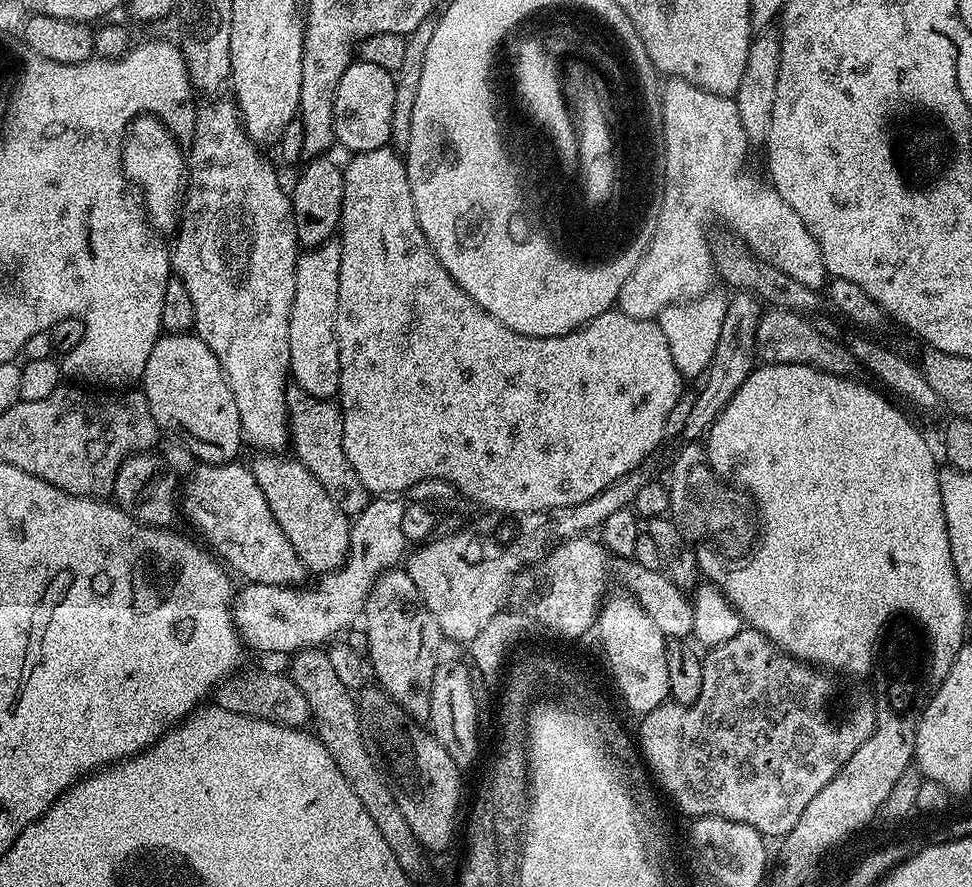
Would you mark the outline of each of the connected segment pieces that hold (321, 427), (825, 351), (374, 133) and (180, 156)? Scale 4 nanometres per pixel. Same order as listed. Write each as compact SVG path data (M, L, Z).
M289 386L286 390L286 406L288 407L288 430L290 433L290 448L295 459L300 461L314 478L330 494L334 506L342 510L349 518L355 518L362 510L366 510L370 493L362 486L362 478L354 474L354 466L346 458L344 449L344 414L340 411L335 399L323 400L314 398L306 390Z
M768 310L758 322L756 355L765 364L801 364L829 372L835 376L851 377L858 363L845 343L826 338L815 329L813 321L801 313L785 310Z
M357 59L348 65L348 69L338 78L338 86L334 90L334 134L335 143L341 144L348 154L369 152L389 147L394 122L394 86L393 73L382 70L382 66L374 66L374 62Z
M141 114L137 116L135 120L129 124L124 138L123 166L125 177L135 185L138 190L139 188L142 189L140 196L145 208L145 215L153 229L160 234L165 234L164 232L169 232L170 234L177 229L182 210L186 162L183 151L181 148L179 150L174 139L176 138L173 136L171 129L151 114Z

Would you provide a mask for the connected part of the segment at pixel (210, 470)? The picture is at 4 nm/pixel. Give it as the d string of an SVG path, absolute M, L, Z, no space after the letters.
M197 463L187 473L185 480L188 481L185 484L183 481L182 491L178 496L182 516L204 535L203 543L237 577L245 576L243 579L247 583L303 585L310 576L308 569L302 558L298 558L294 546L290 546L286 534L282 534L282 526L274 522L274 514L270 514L270 506L251 467L247 463L240 463Z

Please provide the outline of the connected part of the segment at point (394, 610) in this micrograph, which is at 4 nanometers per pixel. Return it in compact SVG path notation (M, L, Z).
M403 567L387 568L374 582L364 603L362 626L368 635L367 659L371 675L376 675L375 683L406 715L417 722L427 721L434 674L442 663L442 637L434 614L426 610L418 586L414 586L414 578Z

